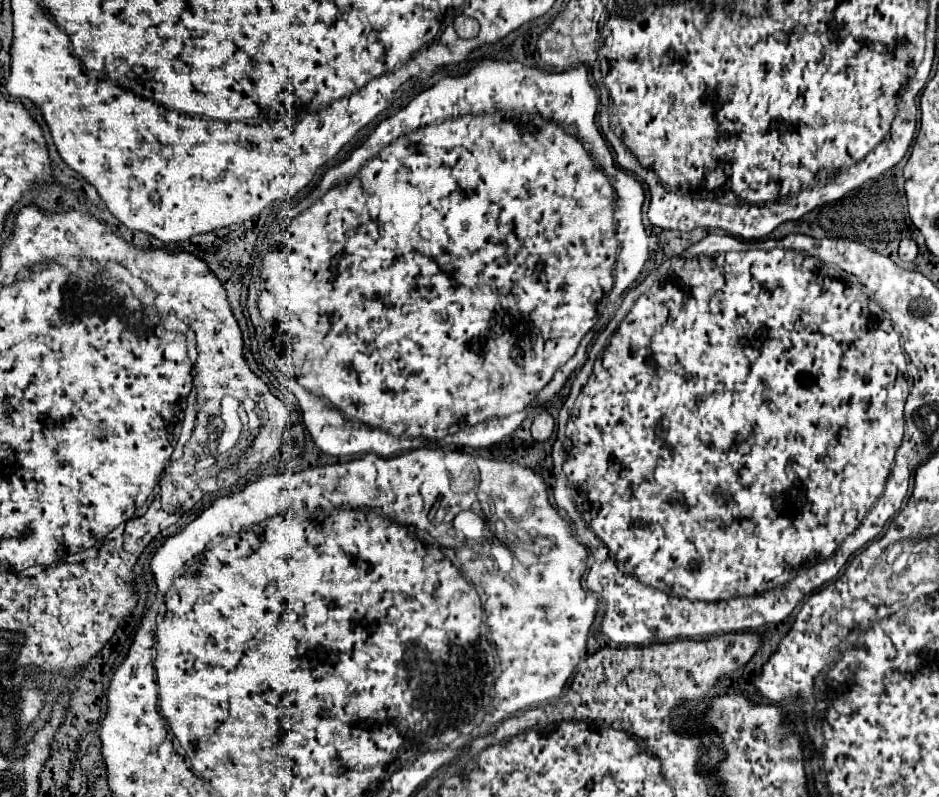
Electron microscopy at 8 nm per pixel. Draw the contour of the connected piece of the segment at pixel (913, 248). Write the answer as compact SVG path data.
M911 238L901 240L901 244L899 244L899 258L903 262L913 262L915 256L917 256L917 244L915 244L915 240L911 240Z

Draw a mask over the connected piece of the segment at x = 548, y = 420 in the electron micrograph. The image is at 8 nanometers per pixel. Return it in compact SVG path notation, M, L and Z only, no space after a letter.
M541 412L535 416L533 420L533 426L531 426L531 434L537 442L545 442L551 438L553 434L553 428L555 428L555 420L549 412Z

